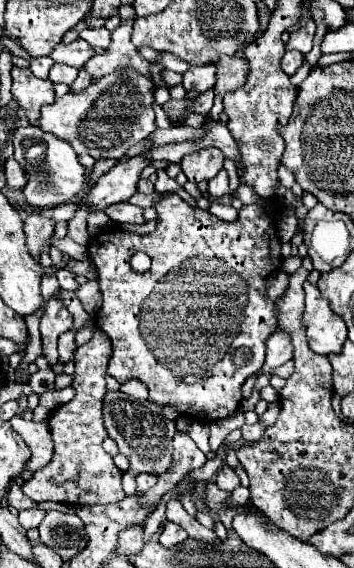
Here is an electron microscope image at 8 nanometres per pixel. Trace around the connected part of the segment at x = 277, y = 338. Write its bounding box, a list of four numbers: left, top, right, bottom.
[262,331,294,375]

